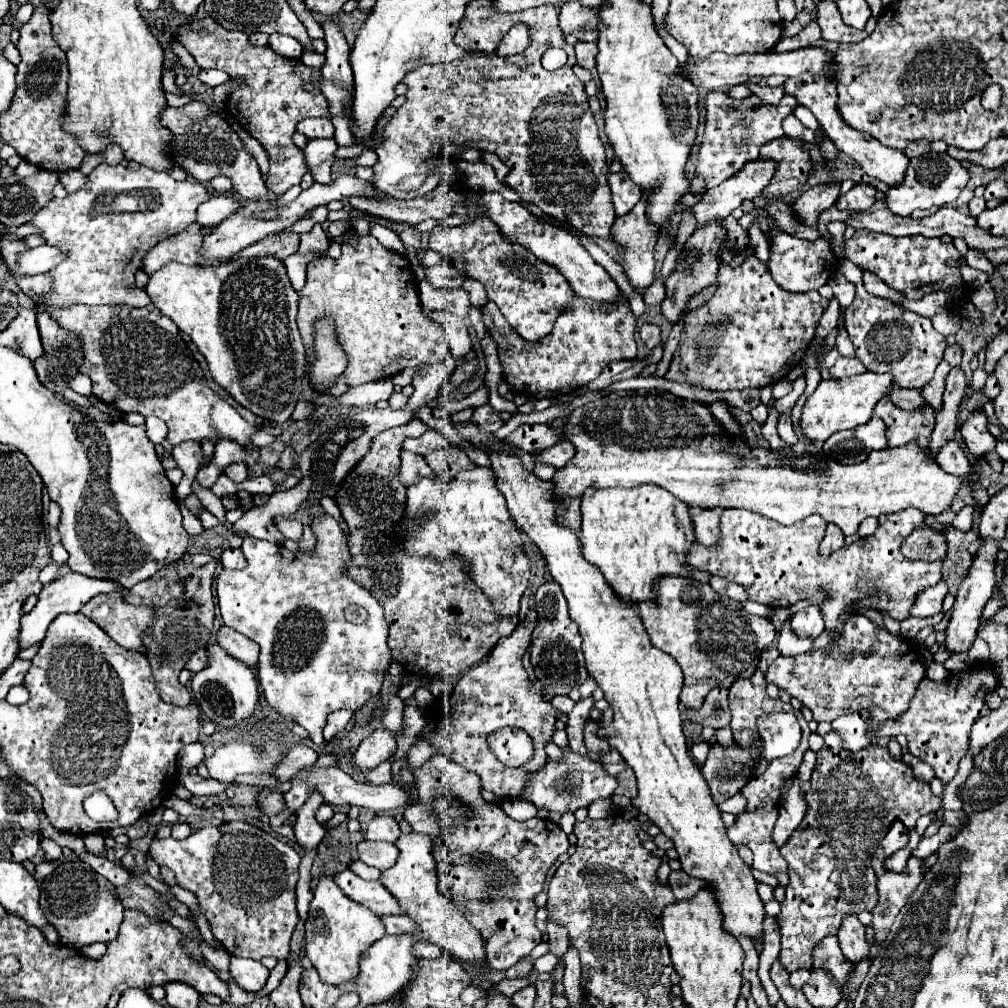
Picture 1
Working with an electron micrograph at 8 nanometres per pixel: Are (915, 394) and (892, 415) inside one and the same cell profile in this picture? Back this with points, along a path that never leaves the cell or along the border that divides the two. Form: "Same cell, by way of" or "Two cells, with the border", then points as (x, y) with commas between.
Two cells, with the border (889, 396), (889, 399), (897, 407), (905, 411), (921, 410), (923, 412), (924, 408), (928, 406)

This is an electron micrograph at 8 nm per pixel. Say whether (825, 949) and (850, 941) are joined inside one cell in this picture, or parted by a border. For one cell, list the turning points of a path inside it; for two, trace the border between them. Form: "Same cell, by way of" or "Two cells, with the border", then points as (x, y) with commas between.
Two cells, with the border (837, 936), (844, 958), (847, 958), (848, 962), (853, 962), (856, 964)

